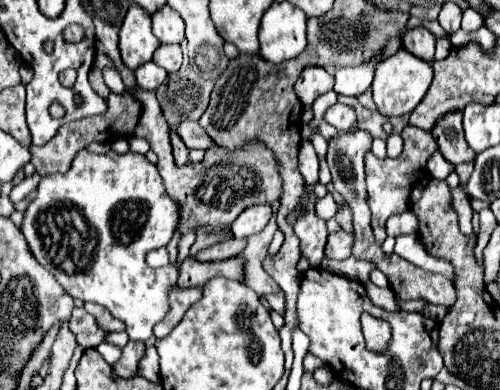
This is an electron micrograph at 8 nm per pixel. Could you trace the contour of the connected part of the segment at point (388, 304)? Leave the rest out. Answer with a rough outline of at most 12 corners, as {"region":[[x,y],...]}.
{"region":[[366,282],[370,300],[388,312],[400,310],[390,288]]}

